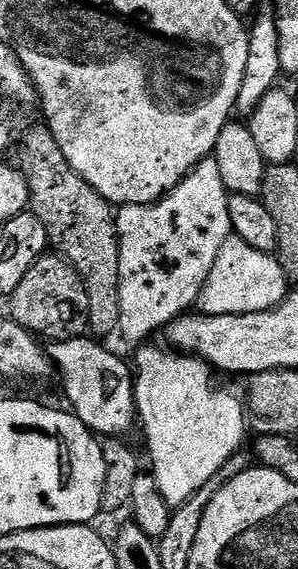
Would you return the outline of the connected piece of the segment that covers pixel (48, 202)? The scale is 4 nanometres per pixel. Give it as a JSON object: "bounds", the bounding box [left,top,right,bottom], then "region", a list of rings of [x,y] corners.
{"bounds":[18,125,122,340],"region":[[[29,125],[18,142],[18,169],[30,188],[30,213],[42,220],[51,249],[82,276],[86,296],[90,296],[88,324],[91,333],[104,340],[107,334],[115,335],[119,331],[119,312],[122,311],[119,303],[119,234],[114,206],[70,168],[70,160],[62,156],[62,148],[58,148],[58,140],[54,140],[47,125],[36,125]]]}

